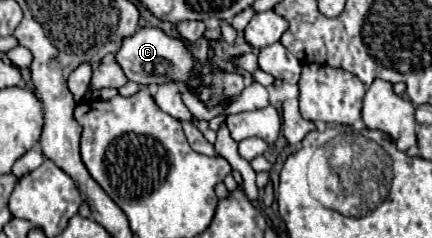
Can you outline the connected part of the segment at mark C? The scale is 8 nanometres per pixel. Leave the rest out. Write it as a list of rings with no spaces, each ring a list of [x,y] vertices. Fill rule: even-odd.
[[[142,27],[132,37],[124,39],[124,43],[116,53],[116,63],[122,67],[128,81],[134,81],[140,85],[160,85],[166,81],[186,83],[194,59],[190,51],[184,47],[184,41],[168,37],[162,29]]]

